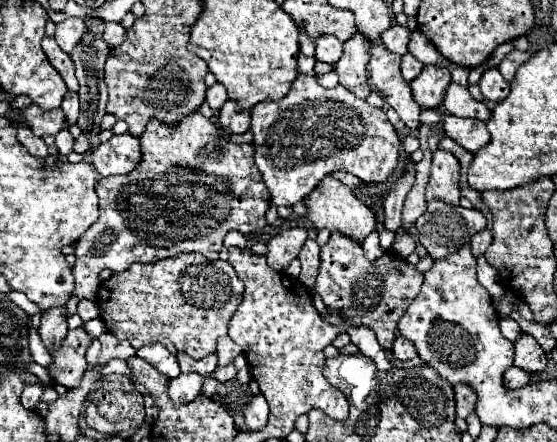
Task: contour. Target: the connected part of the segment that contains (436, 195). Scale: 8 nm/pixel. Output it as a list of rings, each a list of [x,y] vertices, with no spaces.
[[[445,150],[433,152],[431,176],[427,184],[427,202],[443,200],[457,206],[461,200],[459,190],[459,160]]]

